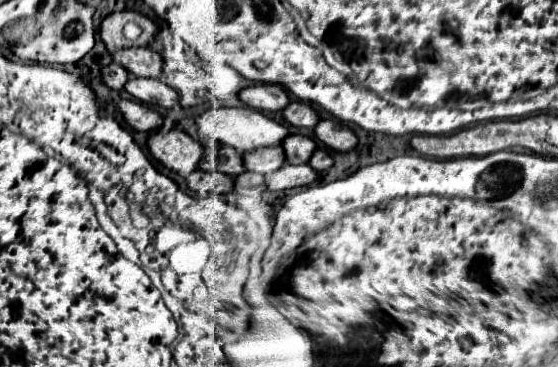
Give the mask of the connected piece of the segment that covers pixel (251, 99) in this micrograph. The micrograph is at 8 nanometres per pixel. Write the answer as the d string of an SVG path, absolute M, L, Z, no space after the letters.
M277 84L247 86L237 96L243 104L247 104L255 110L265 110L265 112L281 112L289 104L285 90Z

